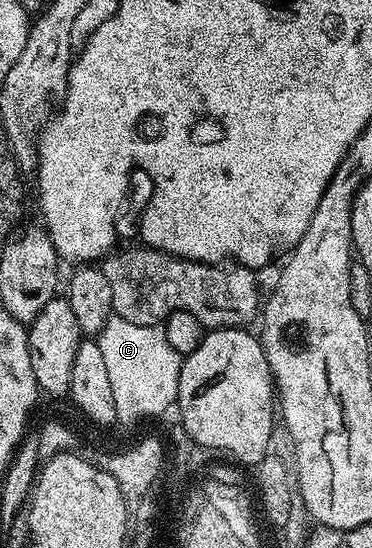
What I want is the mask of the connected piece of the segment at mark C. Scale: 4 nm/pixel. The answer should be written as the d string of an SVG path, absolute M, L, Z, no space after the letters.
M113 314L97 336L97 341L106 361L107 372L110 373L111 392L114 393L117 422L120 425L135 424L143 418L157 416L176 403L183 358L167 343L164 327L132 324Z

